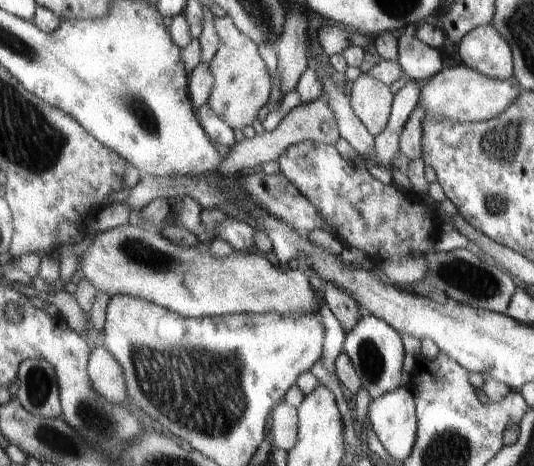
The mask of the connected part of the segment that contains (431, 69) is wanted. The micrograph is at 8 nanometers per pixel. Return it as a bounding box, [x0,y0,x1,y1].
[398,33,444,82]

